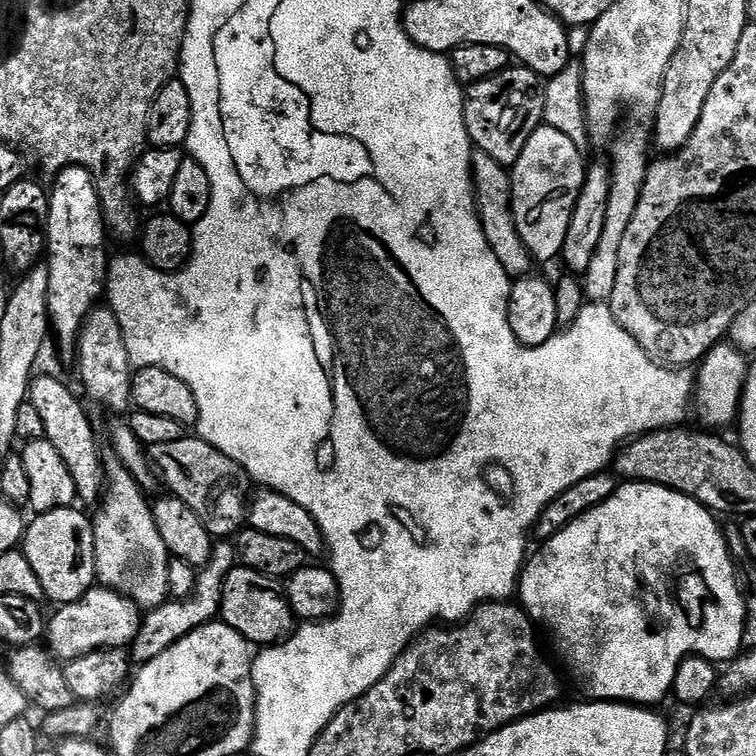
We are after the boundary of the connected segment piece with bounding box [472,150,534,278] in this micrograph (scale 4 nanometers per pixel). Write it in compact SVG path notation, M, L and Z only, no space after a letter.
M479 150L472 153L472 185L476 187L476 212L480 215L482 230L486 234L486 242L490 242L490 250L494 250L494 258L502 262L509 277L524 278L534 265L534 258L528 253L528 247L516 229L512 217L512 177L505 165L494 162L490 154Z

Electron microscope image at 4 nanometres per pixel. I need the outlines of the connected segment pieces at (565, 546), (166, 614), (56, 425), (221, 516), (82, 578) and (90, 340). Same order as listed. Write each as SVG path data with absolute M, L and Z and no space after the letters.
M624 482L616 489L616 493L606 502L594 506L570 522L560 532L555 532L548 540L543 541L540 549L533 551L527 557L524 570L518 581L518 600L525 612L548 635L552 648L558 659L564 663L566 671L572 675L572 680L585 692L592 702L623 702L637 706L656 706L656 703L672 691L674 674L678 674L678 666L690 656L701 656L703 660L713 662L731 662L740 655L745 647L744 621L746 619L746 596L742 584L736 581L737 565L730 559L727 551L708 552L708 544L700 540L700 532L696 524L688 520L687 503L682 502L679 492L661 484L642 484L639 482Z
M216 542L212 545L210 562L204 568L199 569L196 577L196 588L192 594L184 600L169 599L151 609L143 617L140 633L130 645L130 656L137 665L149 664L158 654L170 650L174 642L186 638L194 630L198 630L203 624L213 623L220 615L220 603L222 602L222 590L226 586L226 578L230 570L238 567L236 545L232 542Z
M37 375L28 386L27 403L40 411L42 422L46 425L44 439L54 446L54 450L58 450L58 454L62 454L62 462L66 462L66 470L70 470L70 478L74 478L77 501L81 505L96 506L101 503L106 487L104 456L96 441L92 420L87 410L80 405L81 397L77 396L58 377Z
M188 434L174 442L162 442L159 446L147 446L148 459L156 469L167 491L176 499L186 502L206 526L214 538L232 538L245 527L250 503L250 477L248 472L231 460L222 450L210 446L195 435Z
M73 506L41 512L27 521L24 530L23 554L34 574L38 574L45 597L49 601L52 599L56 606L74 603L97 583L92 521L79 510L79 507Z
M97 306L89 312L80 327L80 339L78 341L78 357L80 356L80 378L84 382L83 395L93 400L96 404L101 404L104 408L116 412L112 414L124 414L129 411L132 404L132 377L134 369L130 362L130 354L126 350L126 338L122 334L122 326L112 309L107 306Z

